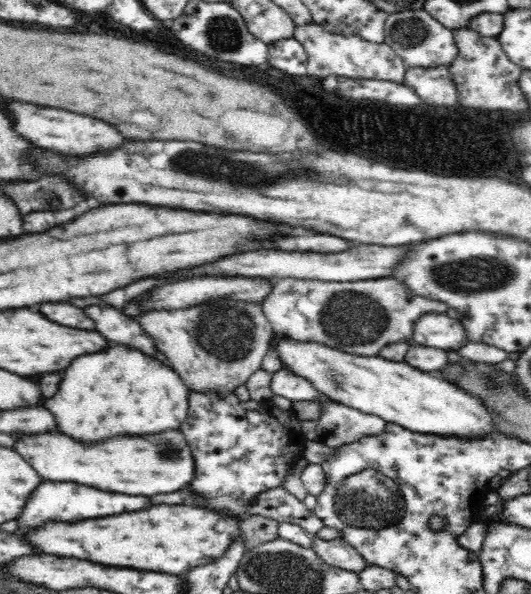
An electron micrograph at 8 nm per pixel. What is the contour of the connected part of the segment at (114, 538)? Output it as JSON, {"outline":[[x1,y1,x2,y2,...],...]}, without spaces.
{"outline":[[154,505,132,515,112,515,102,519,84,519,76,523,48,521,38,529,22,533,26,541,46,555,76,557,108,567,128,567,180,575,196,565,218,559,239,534,238,517,220,517,202,507]]}

